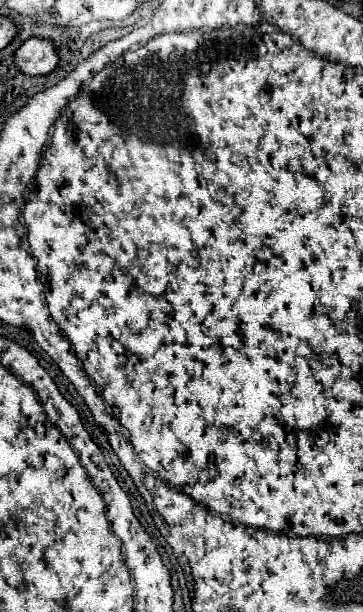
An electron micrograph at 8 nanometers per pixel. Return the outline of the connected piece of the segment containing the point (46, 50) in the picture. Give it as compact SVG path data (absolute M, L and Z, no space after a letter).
M32 37L16 51L16 65L26 75L48 75L56 69L58 61L58 49L48 39Z

